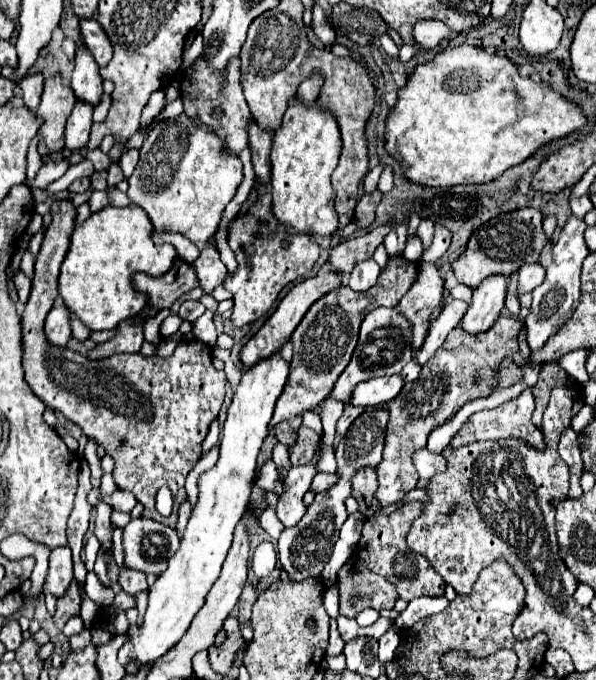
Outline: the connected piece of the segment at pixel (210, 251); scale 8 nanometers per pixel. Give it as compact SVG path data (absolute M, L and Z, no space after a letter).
M208 245L200 257L192 263L196 269L196 277L198 277L198 287L210 295L214 287L222 285L226 279L226 267L220 261L220 253L214 245Z

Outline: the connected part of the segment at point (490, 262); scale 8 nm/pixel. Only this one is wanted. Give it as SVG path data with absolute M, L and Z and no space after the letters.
M526 207L508 211L504 215L492 217L482 227L474 229L466 251L452 263L452 271L456 279L468 287L478 287L486 277L490 275L510 275L518 271L524 263L536 263L540 249L548 243L544 231L542 231L542 213L538 209Z

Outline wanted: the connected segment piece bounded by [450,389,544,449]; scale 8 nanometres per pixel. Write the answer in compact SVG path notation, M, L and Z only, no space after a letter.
M526 389L520 397L492 409L492 411L478 411L474 413L464 427L460 427L460 431L454 435L454 439L450 441L452 447L462 447L474 441L486 441L486 439L502 439L502 437L520 437L524 441L528 441L532 447L540 447L544 449L544 437L542 431L536 429L536 425L532 425L532 413L534 413L534 397L532 391Z

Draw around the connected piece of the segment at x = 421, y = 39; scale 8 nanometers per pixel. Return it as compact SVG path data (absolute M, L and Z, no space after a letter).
M424 19L424 21L418 21L418 23L414 25L412 35L414 35L414 43L416 43L420 49L434 51L442 39L454 39L458 33L454 33L452 29L448 29L442 21Z

